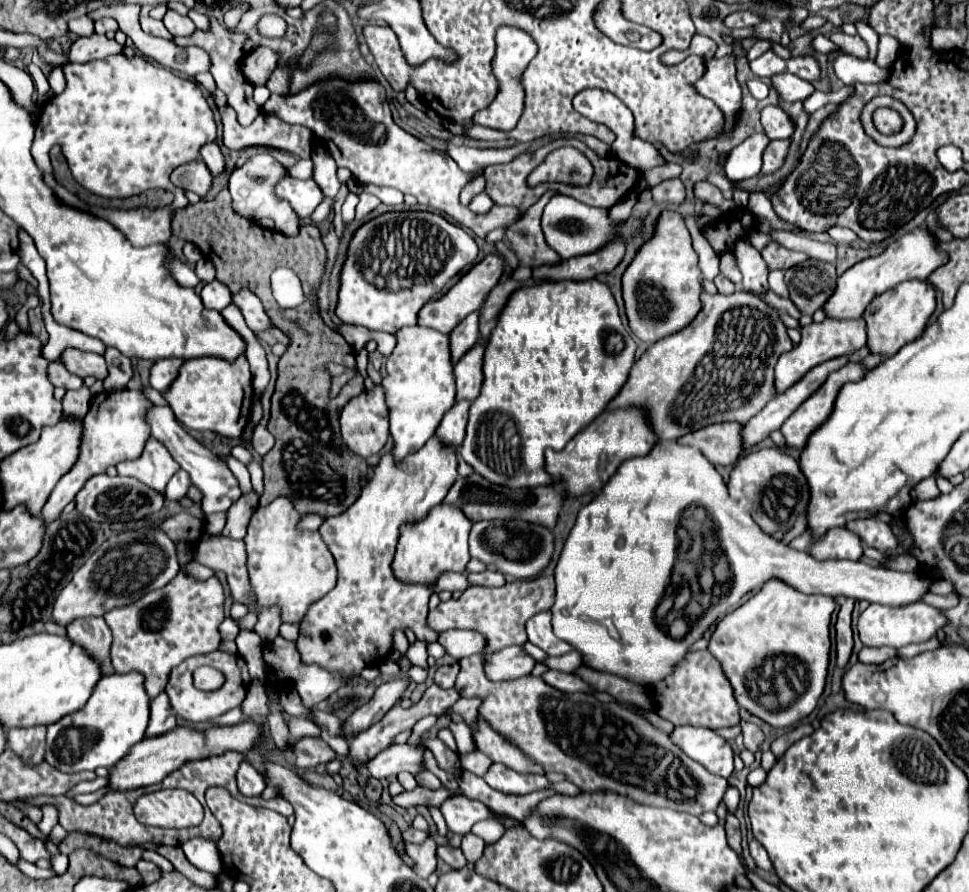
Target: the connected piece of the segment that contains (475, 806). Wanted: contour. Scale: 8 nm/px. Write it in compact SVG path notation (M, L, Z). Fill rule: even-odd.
M450 797L440 805L440 811L446 819L448 829L460 835L470 833L474 823L490 819L490 809L484 803L472 801L468 797Z

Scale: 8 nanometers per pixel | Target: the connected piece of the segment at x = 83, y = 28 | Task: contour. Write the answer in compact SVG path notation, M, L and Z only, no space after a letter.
M88 15L86 17L78 17L78 19L72 19L68 23L68 27L76 35L90 35L90 33L94 33L94 21Z

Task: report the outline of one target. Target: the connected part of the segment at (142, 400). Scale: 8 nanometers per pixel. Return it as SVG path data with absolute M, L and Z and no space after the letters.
M122 389L122 391L104 391L94 395L90 403L90 411L84 417L84 443L80 451L80 459L74 463L72 471L60 479L52 495L48 497L42 517L46 523L52 523L62 509L76 497L76 493L84 487L84 483L98 473L104 473L108 467L118 465L120 461L132 461L138 459L144 451L144 445L150 437L150 425L146 421L148 411L152 409L152 401L144 397L144 393L134 389Z

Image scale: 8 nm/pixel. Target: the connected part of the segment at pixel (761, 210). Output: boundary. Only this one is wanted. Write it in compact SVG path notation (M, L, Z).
M752 193L752 195L750 195L750 203L748 203L748 207L752 207L752 213L754 213L754 215L758 215L758 217L766 217L766 219L772 223L774 229L782 229L782 231L798 229L796 225L790 225L790 223L782 221L782 219L774 213L770 199L768 199L766 195L762 195L762 193Z

